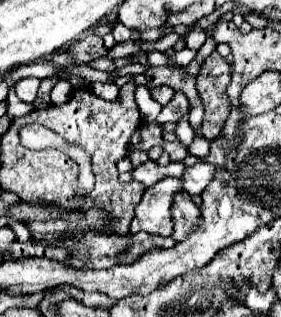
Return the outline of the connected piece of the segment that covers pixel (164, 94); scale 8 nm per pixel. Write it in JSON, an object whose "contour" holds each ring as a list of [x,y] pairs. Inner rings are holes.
{"contour":[[[161,85],[161,87],[155,87],[155,89],[151,89],[151,95],[153,95],[153,99],[155,99],[157,103],[161,103],[161,105],[167,105],[167,103],[171,101],[173,93],[175,93],[175,91],[173,91],[169,85]]]}

